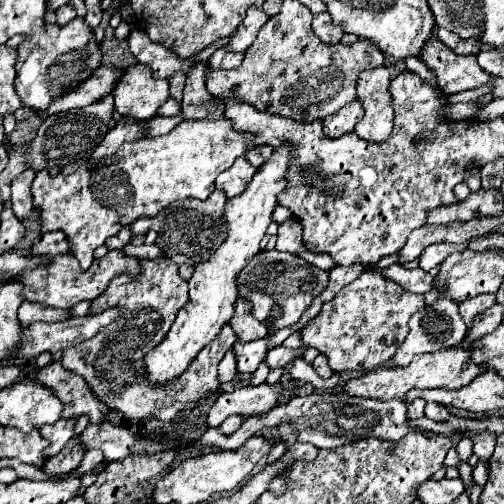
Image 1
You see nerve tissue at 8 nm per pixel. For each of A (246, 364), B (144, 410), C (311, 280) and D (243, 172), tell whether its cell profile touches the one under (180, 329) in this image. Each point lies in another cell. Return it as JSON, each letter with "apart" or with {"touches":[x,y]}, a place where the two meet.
{"A":"apart","B":{"touches":[163,338]},"C":{"touches":[240,271]},"D":{"touches":[246,187]}}

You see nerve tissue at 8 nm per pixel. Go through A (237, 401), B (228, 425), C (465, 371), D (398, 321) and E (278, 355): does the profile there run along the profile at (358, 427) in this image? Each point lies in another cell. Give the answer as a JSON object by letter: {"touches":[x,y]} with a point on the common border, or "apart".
{"A":{"touches":[264,411]},"B":{"touches":[233,432]},"C":{"touches":[372,398]},"D":"apart","E":"apart"}

